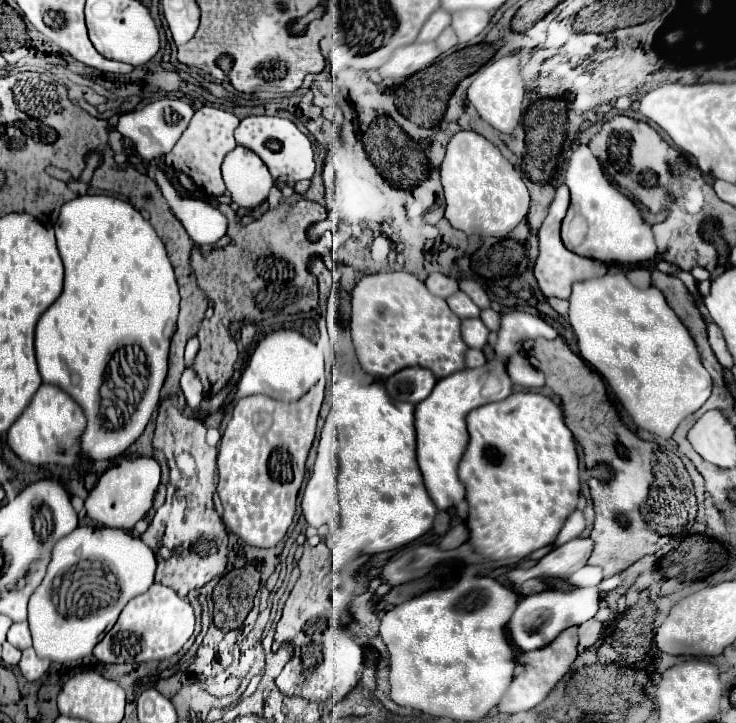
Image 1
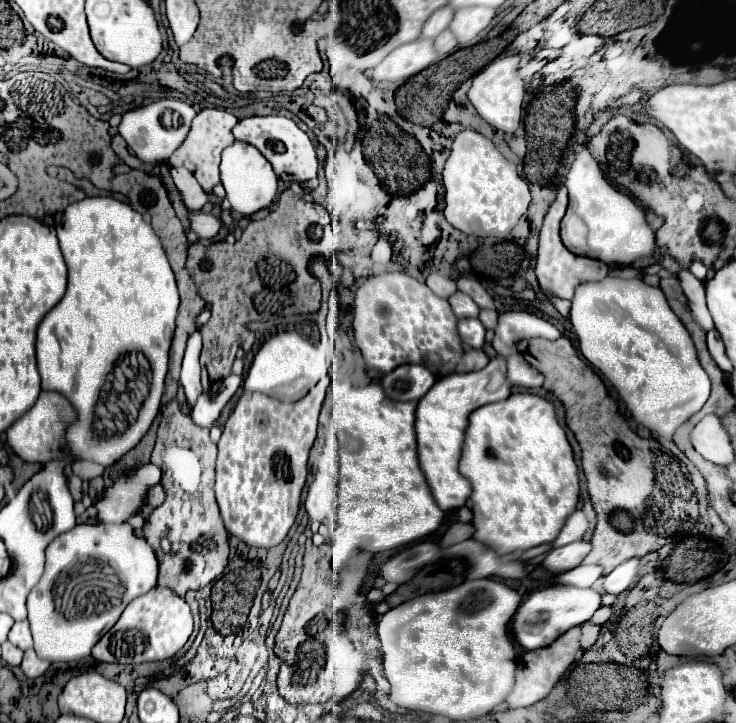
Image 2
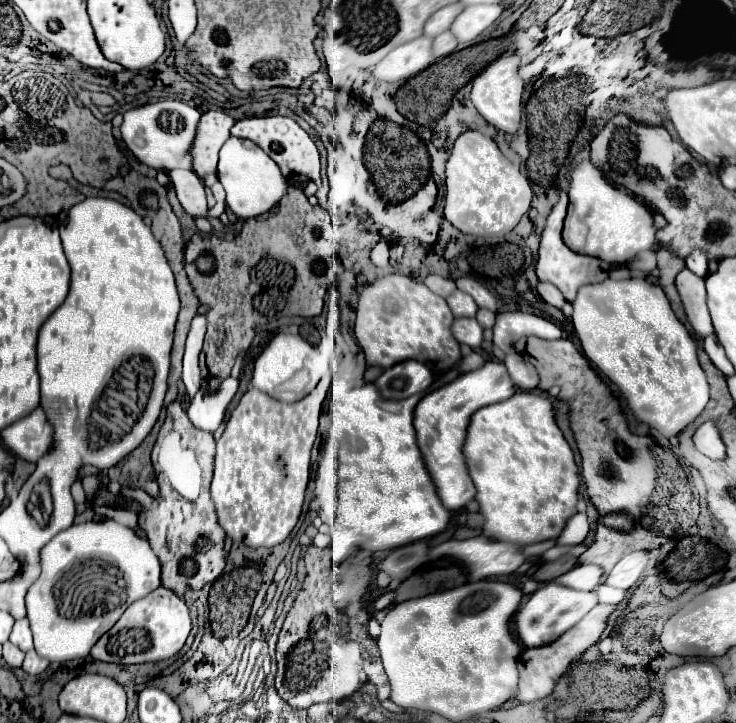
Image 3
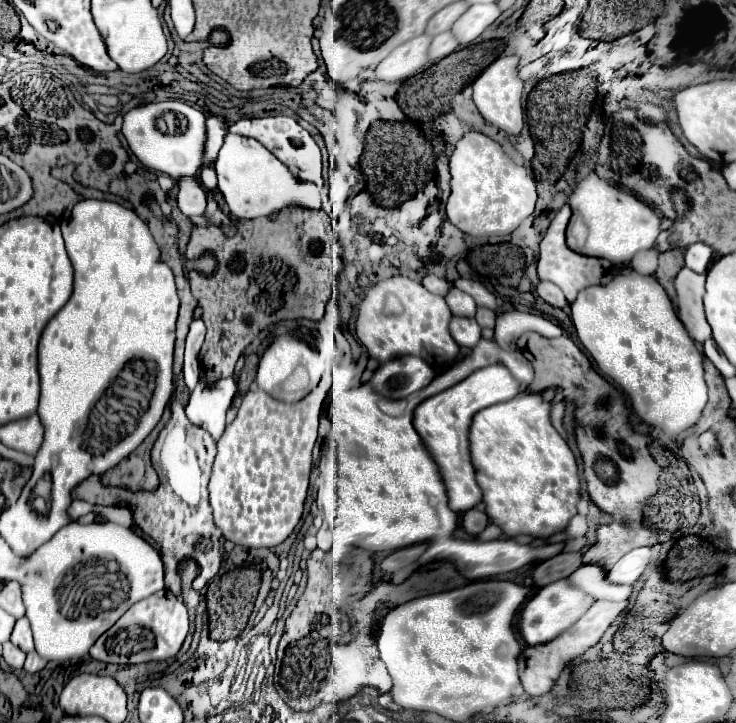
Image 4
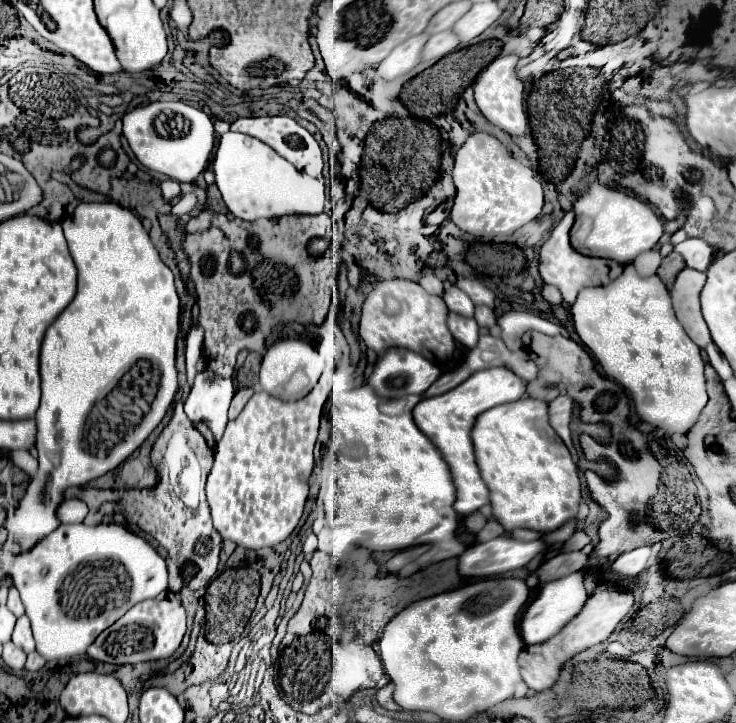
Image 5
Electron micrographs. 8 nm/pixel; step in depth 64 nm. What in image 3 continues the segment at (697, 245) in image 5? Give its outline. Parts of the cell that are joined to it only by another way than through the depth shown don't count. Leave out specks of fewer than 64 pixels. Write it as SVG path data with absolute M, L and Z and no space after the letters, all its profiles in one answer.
M694 250L688 258L686 258L686 268L692 270L696 276L704 278L708 274L708 260L706 254L702 250Z

